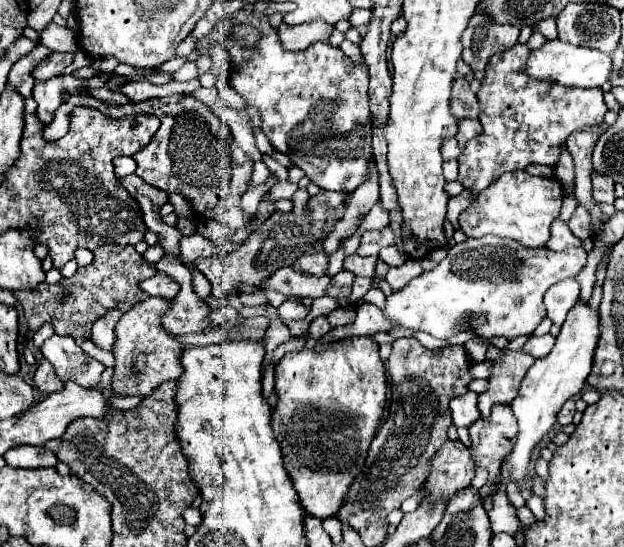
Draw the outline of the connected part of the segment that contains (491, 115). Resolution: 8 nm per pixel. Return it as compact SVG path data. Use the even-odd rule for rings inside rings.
M516 44L512 52L492 56L482 88L476 94L484 132L468 140L464 152L458 156L458 182L476 194L504 172L524 170L530 164L554 166L560 158L560 144L576 128L600 124L608 112L602 88L560 88L558 84L536 84L536 80L528 80L524 72L528 52L530 48L526 44Z

